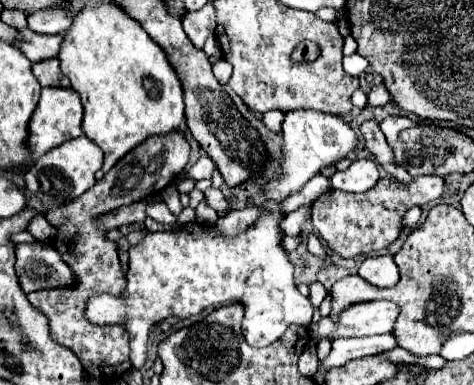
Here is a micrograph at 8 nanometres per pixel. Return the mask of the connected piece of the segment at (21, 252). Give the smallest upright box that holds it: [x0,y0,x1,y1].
[16,242,72,294]

